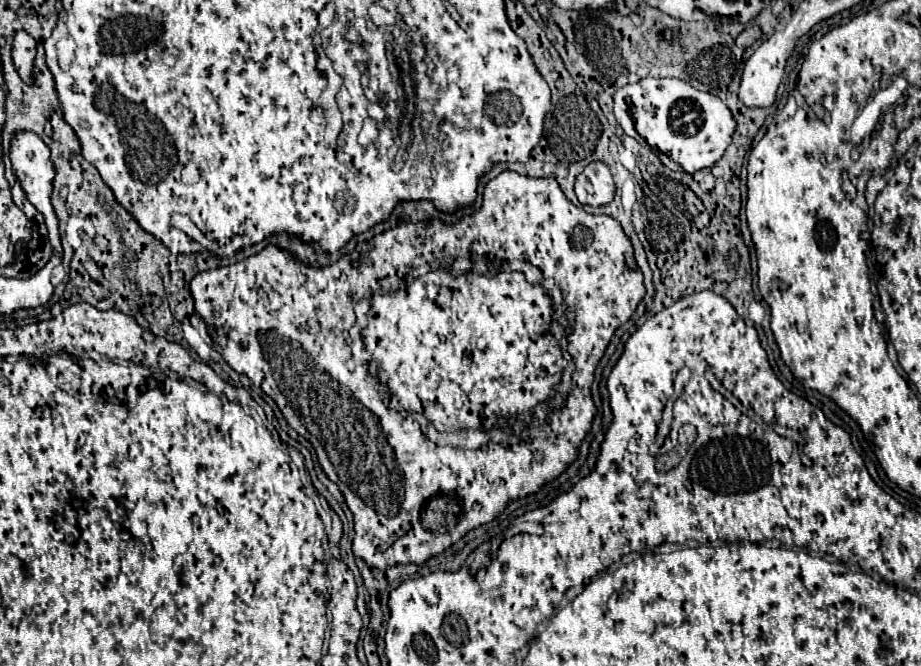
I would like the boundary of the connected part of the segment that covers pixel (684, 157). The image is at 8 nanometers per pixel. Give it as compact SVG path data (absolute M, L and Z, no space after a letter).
M643 78L635 84L619 88L613 102L615 118L627 134L631 132L629 128L635 126L637 134L641 134L649 146L667 154L689 174L713 166L731 144L731 134L735 132L731 112L717 96L695 90L677 78Z

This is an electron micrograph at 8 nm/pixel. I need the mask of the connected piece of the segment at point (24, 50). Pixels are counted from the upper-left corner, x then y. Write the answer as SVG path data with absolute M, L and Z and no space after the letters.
M17 30L13 36L13 64L19 76L25 82L31 82L31 70L33 70L33 60L35 60L35 46L37 42L23 30Z

